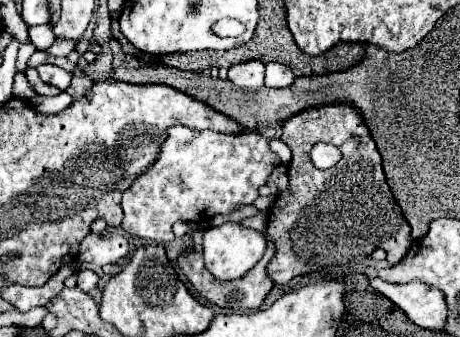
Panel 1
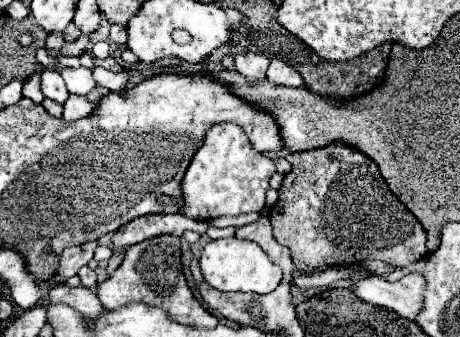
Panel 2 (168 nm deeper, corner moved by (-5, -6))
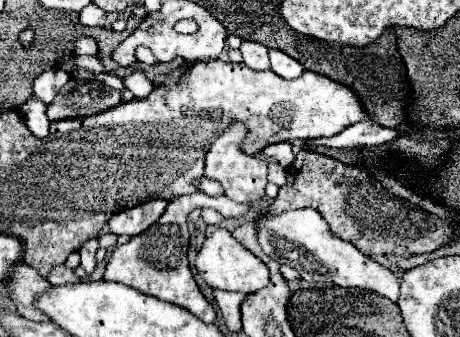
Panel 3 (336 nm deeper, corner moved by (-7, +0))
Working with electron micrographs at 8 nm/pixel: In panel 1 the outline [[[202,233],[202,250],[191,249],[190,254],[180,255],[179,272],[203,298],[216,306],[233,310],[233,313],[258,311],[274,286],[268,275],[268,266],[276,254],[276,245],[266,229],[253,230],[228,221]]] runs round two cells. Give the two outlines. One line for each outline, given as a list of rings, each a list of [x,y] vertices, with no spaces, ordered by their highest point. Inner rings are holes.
[[[236,222],[209,227],[202,231],[202,254],[205,268],[217,280],[236,281],[243,279],[261,260],[265,253],[266,241],[262,231],[244,228]]]
[[[262,229],[262,234],[266,241],[265,253],[258,264],[250,270],[250,272],[243,277],[243,279],[237,279],[236,281],[222,281],[214,278],[209,270],[205,268],[204,257],[202,251],[196,251],[191,249],[190,254],[186,256],[180,255],[178,258],[177,268],[179,272],[182,272],[188,282],[193,285],[193,288],[199,292],[199,294],[206,298],[209,302],[221,308],[227,308],[233,310],[233,313],[248,313],[250,311],[258,311],[263,304],[263,300],[267,298],[267,294],[271,292],[274,283],[268,275],[268,266],[271,263],[271,259],[276,254],[276,245],[273,239],[268,236],[266,229]]]

